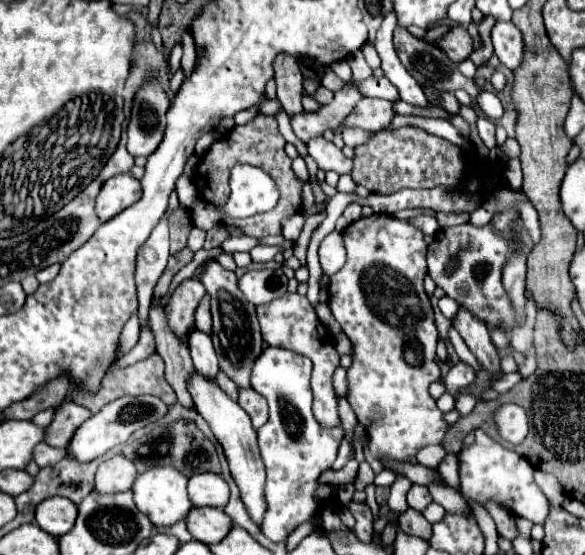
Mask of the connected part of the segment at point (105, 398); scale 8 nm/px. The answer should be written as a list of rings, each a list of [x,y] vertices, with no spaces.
[[[155,352],[155,354],[151,354],[147,360],[141,360],[141,362],[133,364],[133,366],[117,368],[117,370],[109,372],[109,374],[105,376],[105,380],[103,380],[103,384],[101,384],[101,390],[99,390],[97,394],[83,394],[83,392],[79,392],[79,394],[73,398],[73,402],[77,402],[77,404],[89,408],[93,414],[99,412],[105,404],[109,404],[109,402],[113,402],[113,400],[117,400],[117,398],[121,398],[121,396],[141,396],[141,394],[151,394],[151,396],[161,398],[165,404],[175,404],[177,398],[175,398],[171,386],[165,382],[163,368],[165,368],[163,358]]]

